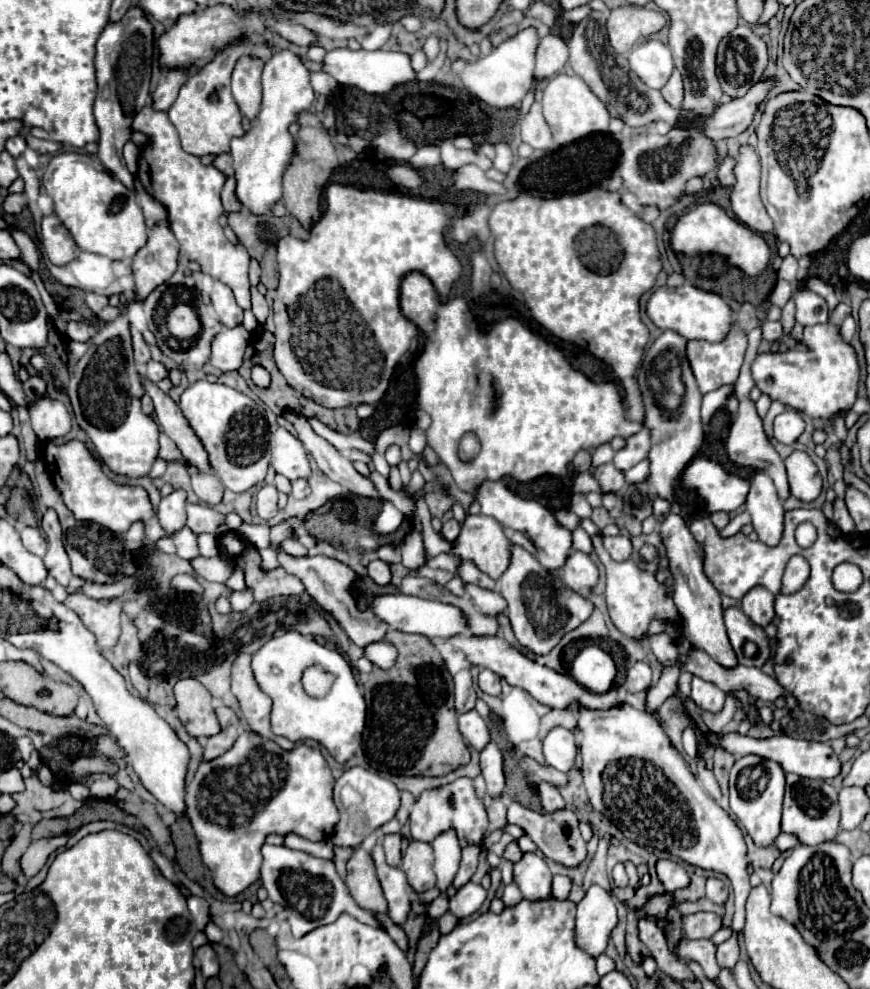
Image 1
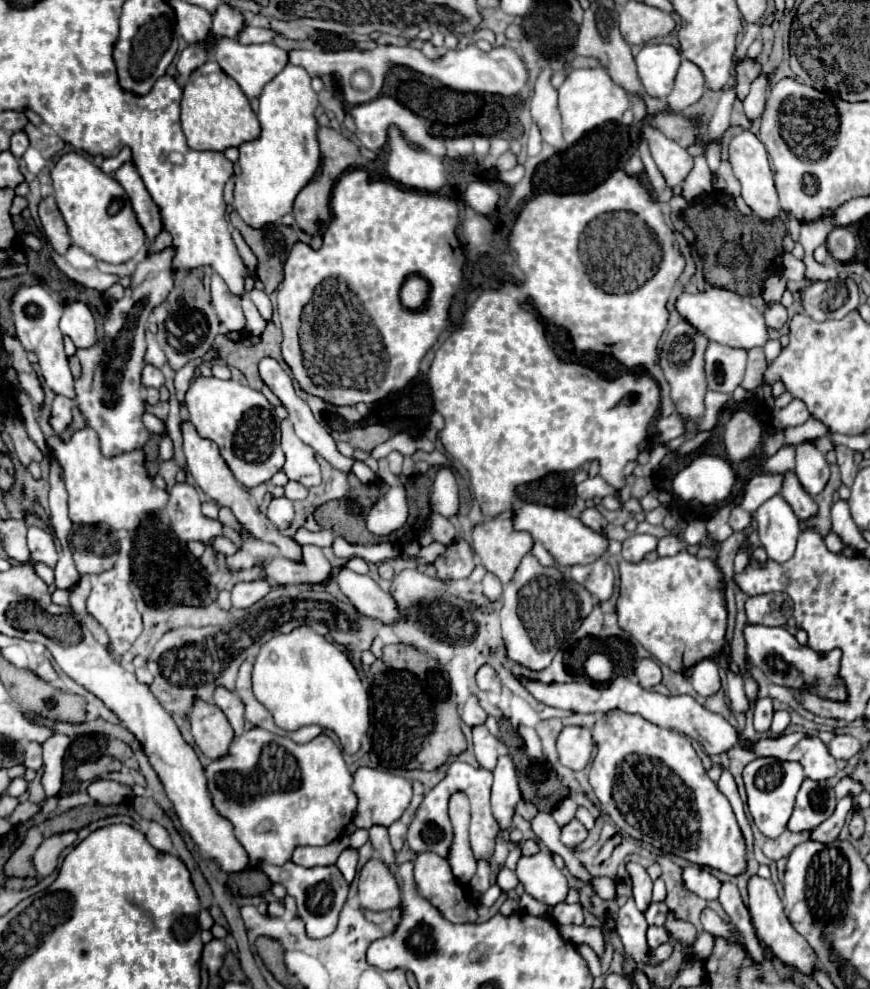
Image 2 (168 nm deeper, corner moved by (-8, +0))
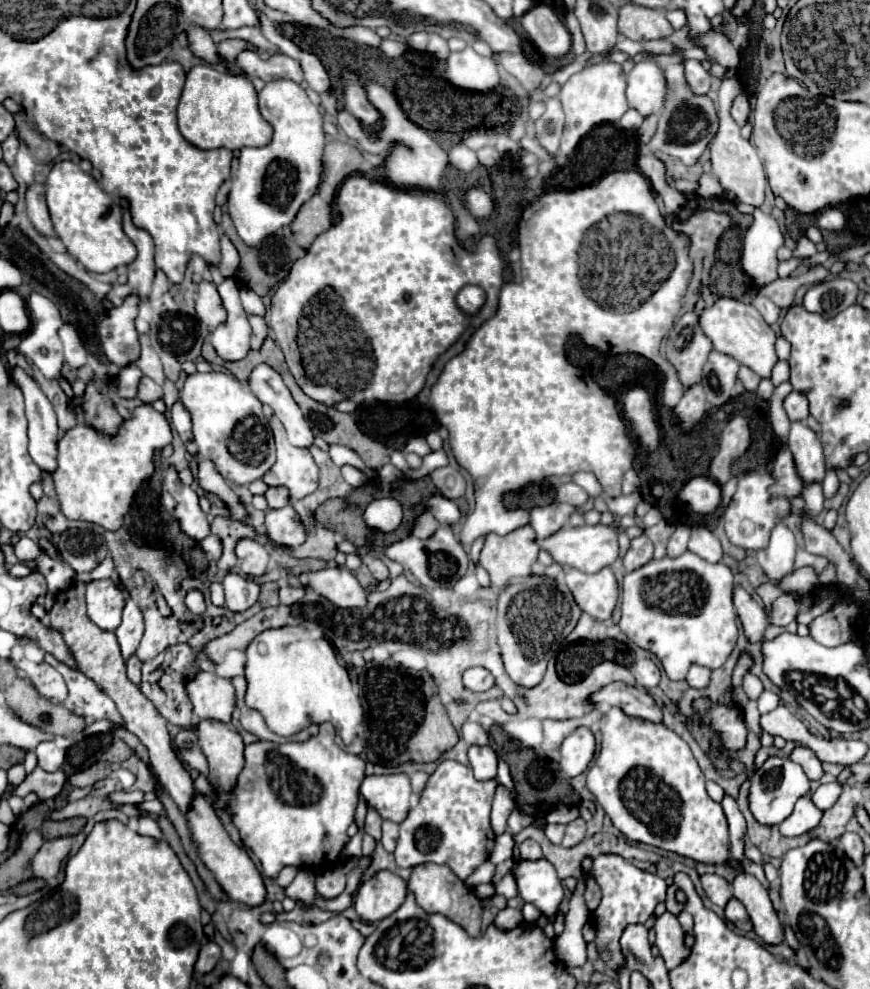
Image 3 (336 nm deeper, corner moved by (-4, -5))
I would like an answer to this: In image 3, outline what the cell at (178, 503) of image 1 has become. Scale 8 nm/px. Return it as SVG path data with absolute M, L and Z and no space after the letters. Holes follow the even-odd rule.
M169 469L165 473L165 487L177 501L173 509L173 517L177 519L181 531L195 541L205 539L209 535L209 521L207 521L207 515L199 509L197 493L189 485L183 485L179 481L175 469Z

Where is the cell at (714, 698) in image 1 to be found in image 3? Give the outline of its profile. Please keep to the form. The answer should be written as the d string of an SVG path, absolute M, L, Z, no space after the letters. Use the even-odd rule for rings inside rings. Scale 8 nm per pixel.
M691 665L689 675L687 675L689 687L693 687L693 689L707 689L709 681L711 681L711 669L701 667L701 665Z

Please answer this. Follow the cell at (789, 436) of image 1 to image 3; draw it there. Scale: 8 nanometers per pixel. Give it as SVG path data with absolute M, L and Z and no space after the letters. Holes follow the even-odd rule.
M791 391L785 401L783 401L783 407L789 415L791 421L805 421L809 417L809 407L807 407L807 397L799 391Z

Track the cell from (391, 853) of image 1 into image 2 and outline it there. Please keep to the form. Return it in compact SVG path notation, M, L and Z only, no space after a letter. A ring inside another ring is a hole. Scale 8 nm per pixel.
M397 820L389 826L389 836L391 836L393 850L401 850L401 846L405 842L405 834L407 834L407 826L401 820Z

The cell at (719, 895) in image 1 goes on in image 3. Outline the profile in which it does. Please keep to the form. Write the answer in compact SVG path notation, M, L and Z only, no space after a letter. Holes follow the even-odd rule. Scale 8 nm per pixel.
M731 897L731 901L725 905L725 917L741 931L751 931L751 921L749 921L749 915L743 907L743 903L735 897Z

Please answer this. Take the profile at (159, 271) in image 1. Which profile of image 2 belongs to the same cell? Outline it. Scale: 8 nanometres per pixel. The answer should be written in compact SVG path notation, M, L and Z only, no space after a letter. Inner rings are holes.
M165 248L163 252L149 252L137 264L125 296L117 300L109 310L109 316L105 320L107 338L87 350L79 350L83 372L75 382L75 398L69 400L69 404L79 408L87 424L97 432L101 440L101 452L105 456L119 456L123 452L143 448L149 440L149 430L141 422L145 408L141 396L143 386L139 380L139 372L145 366L145 328L151 310L167 298L171 288L171 248Z

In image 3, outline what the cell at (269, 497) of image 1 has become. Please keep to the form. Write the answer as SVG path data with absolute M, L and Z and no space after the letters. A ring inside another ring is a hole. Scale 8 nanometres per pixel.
M291 505L281 509L267 509L265 531L267 537L281 547L297 547L305 541L305 529Z

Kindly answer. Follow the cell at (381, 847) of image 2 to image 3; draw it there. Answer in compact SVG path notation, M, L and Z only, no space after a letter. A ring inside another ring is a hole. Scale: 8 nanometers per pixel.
M369 809L367 819L365 819L365 833L369 833L375 841L379 841L379 837L381 837L381 823L383 823L383 819L379 817L379 813L375 809Z

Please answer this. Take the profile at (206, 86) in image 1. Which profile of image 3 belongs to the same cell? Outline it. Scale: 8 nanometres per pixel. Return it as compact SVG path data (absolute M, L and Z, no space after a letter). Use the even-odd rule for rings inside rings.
M206 64L195 65L187 73L185 89L179 101L179 131L197 149L241 149L263 147L271 141L273 129L261 117L253 83L244 77L222 73Z

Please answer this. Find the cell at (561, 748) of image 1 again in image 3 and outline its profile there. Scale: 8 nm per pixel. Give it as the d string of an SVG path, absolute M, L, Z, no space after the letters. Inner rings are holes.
M587 727L575 729L563 743L561 743L561 761L559 761L558 777L569 780L581 775L593 755L595 755L595 739Z

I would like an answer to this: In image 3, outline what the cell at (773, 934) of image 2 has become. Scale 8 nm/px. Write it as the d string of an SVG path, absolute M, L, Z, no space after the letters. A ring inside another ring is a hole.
M739 873L731 883L731 889L733 897L737 897L745 905L749 917L753 915L753 931L767 945L785 943L785 931L771 905L767 889L753 875L747 873Z

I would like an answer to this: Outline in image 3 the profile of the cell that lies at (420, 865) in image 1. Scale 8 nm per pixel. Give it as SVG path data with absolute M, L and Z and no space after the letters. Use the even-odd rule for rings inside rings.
M421 863L413 867L413 873L407 881L407 889L417 897L417 903L427 913L441 913L447 919L461 925L471 937L479 935L481 929L481 913L483 905L481 899L473 893L473 889L467 889L467 885L447 867L447 865L435 865L435 863Z

